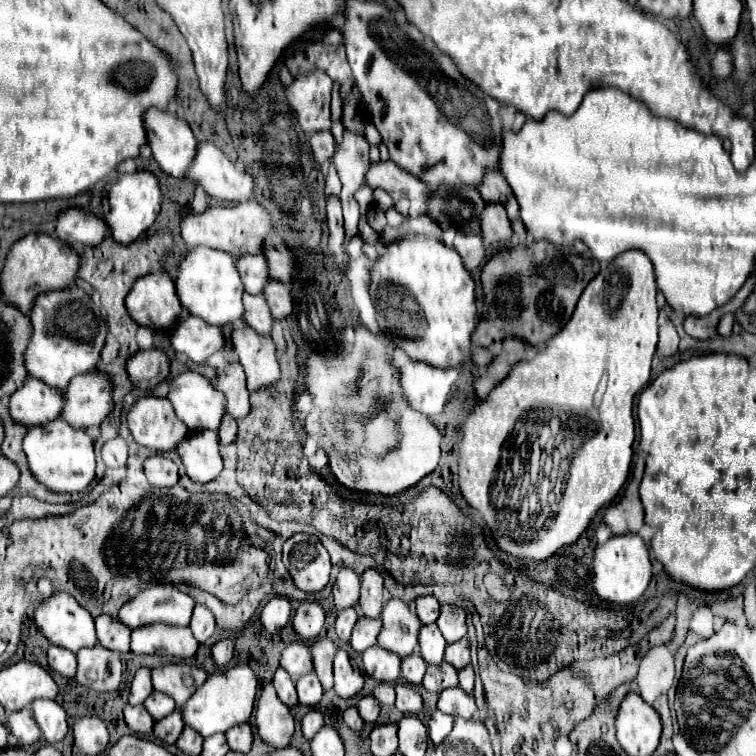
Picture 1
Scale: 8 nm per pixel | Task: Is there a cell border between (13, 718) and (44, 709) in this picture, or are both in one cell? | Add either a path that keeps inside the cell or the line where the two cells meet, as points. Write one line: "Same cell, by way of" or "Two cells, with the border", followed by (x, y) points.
Two cells, with the border (30, 707), (32, 708), (32, 713), (36, 718), (36, 723), (38, 723), (38, 725), (40, 726), (42, 742)

